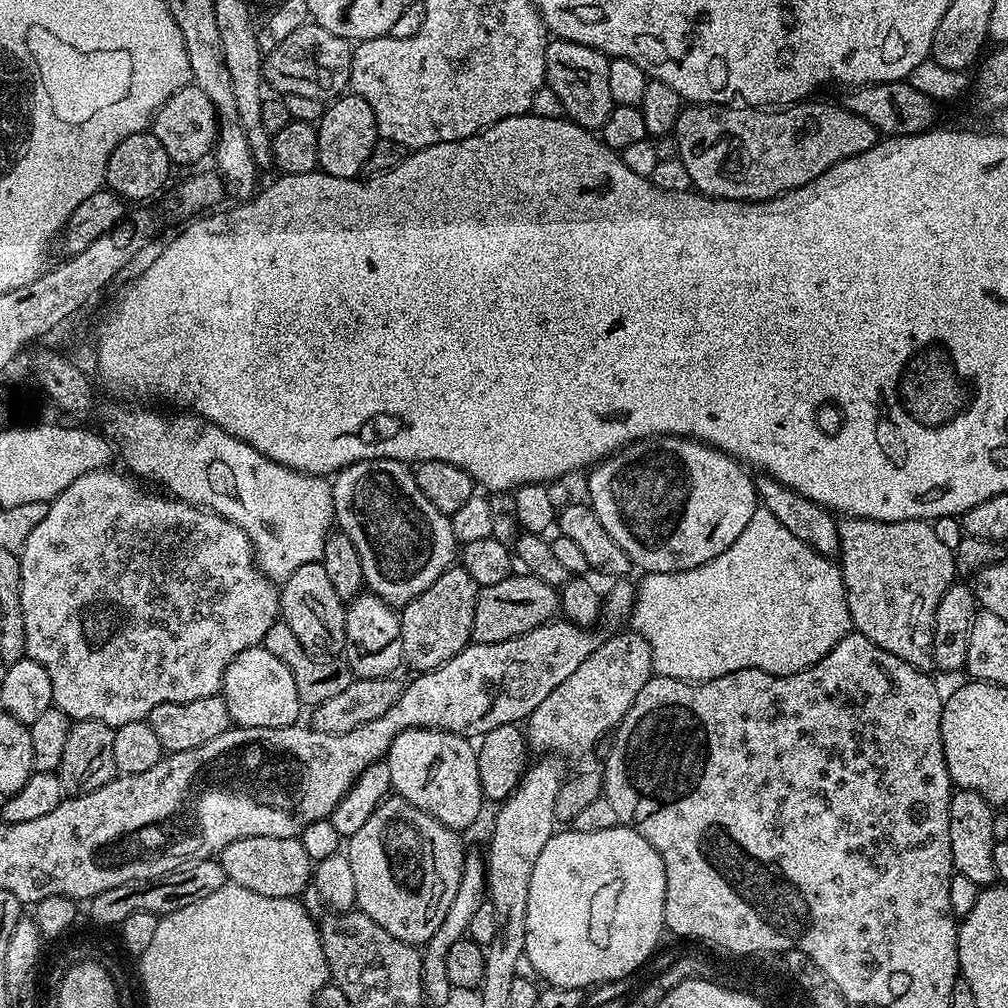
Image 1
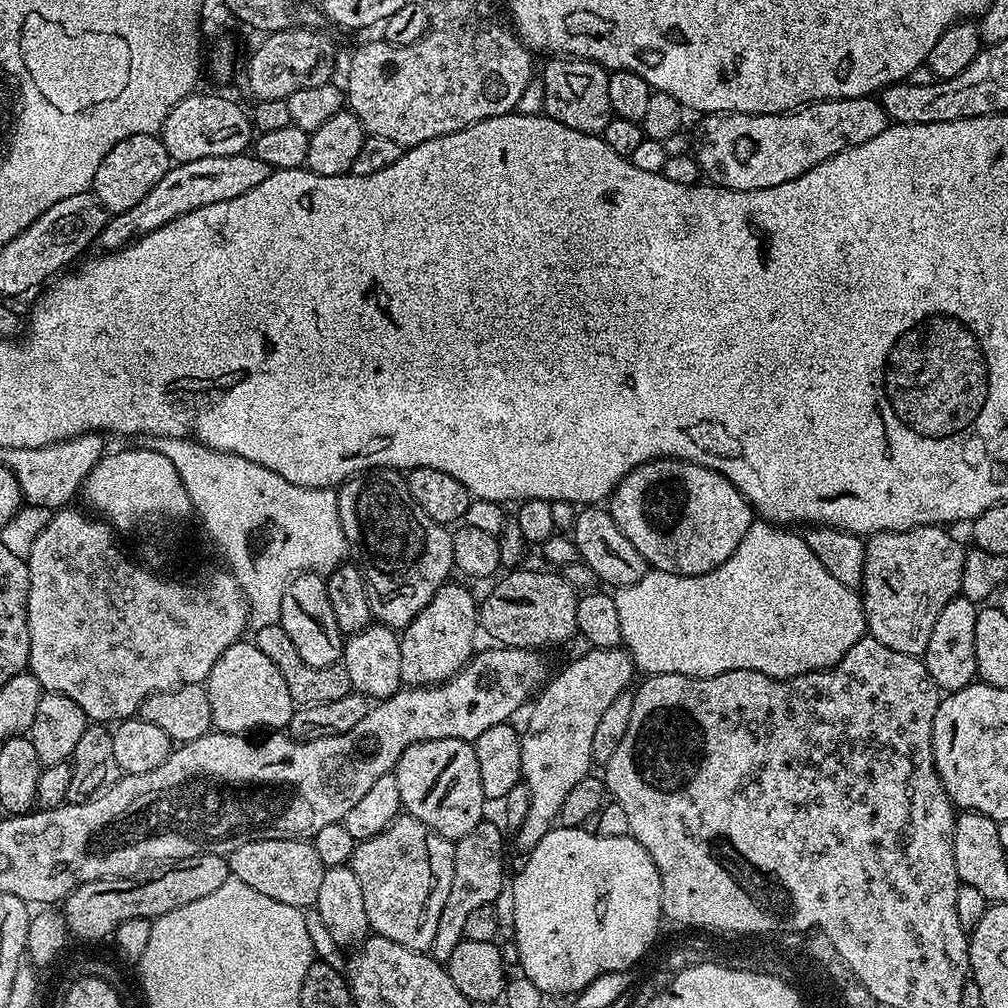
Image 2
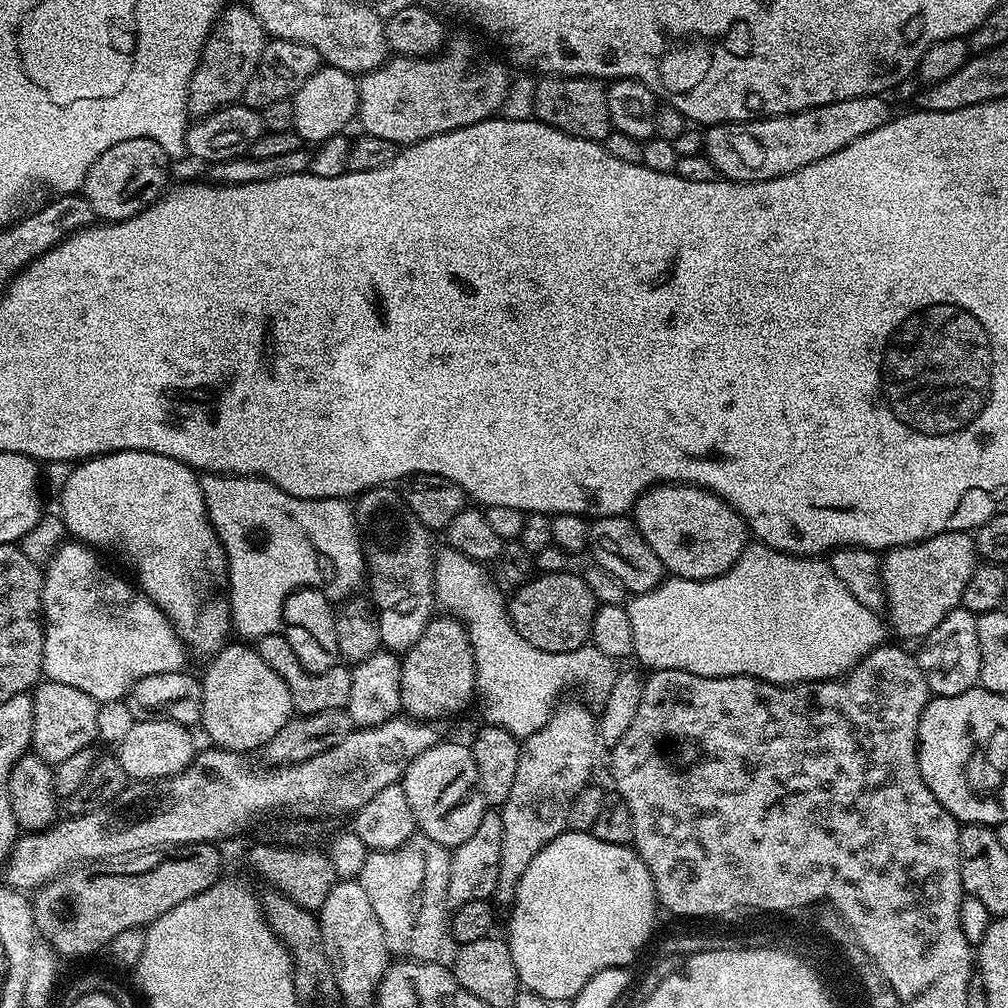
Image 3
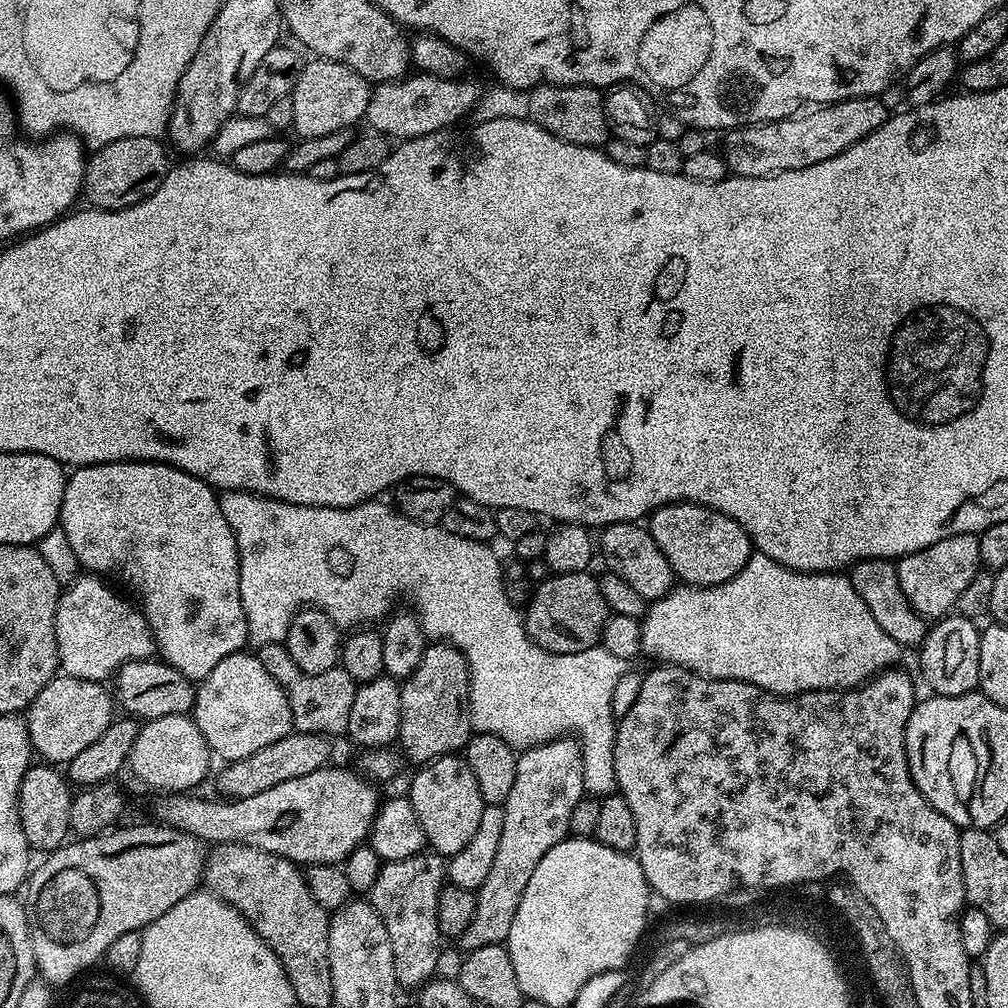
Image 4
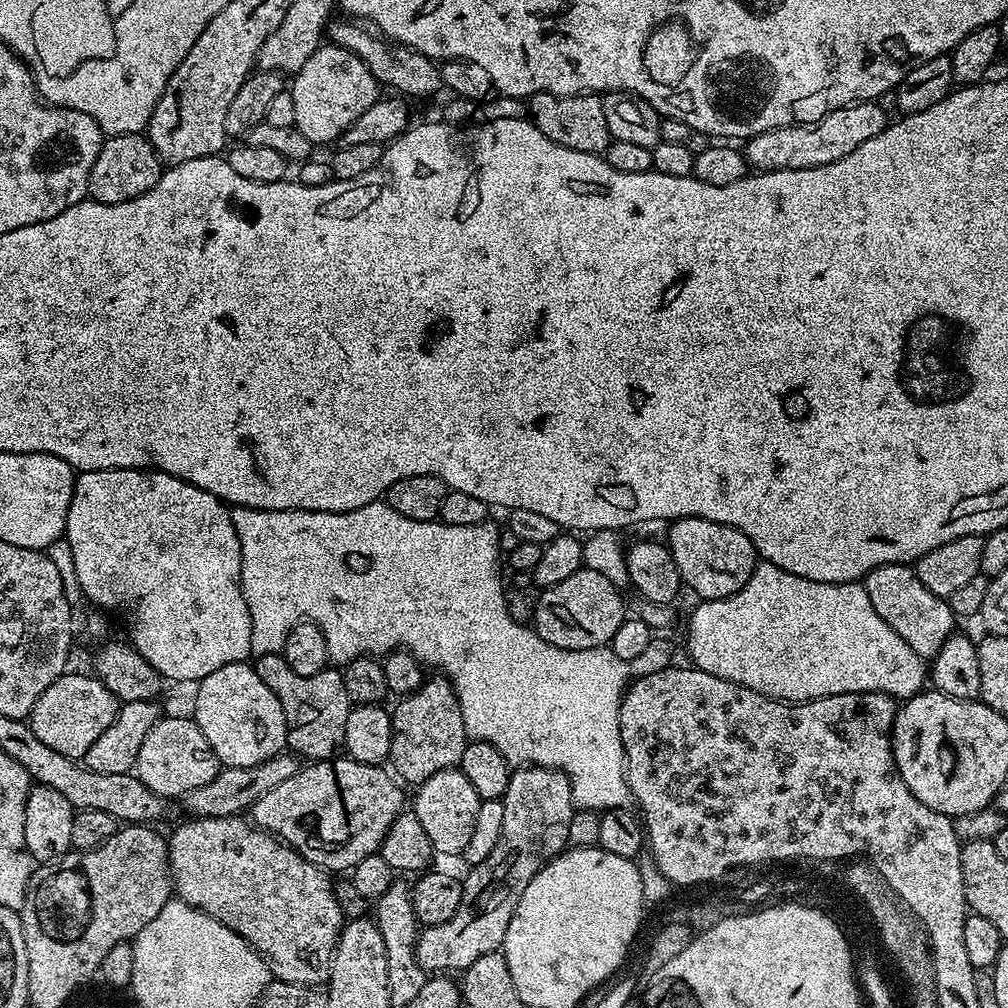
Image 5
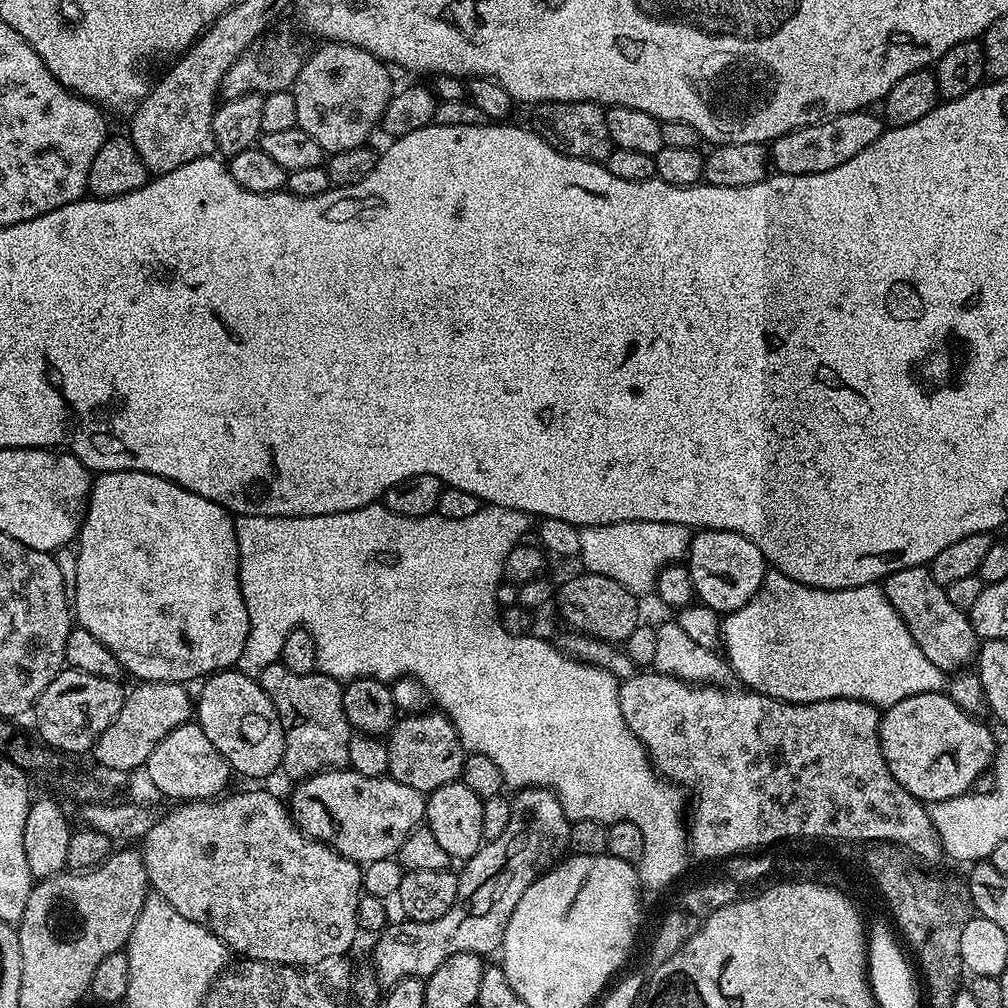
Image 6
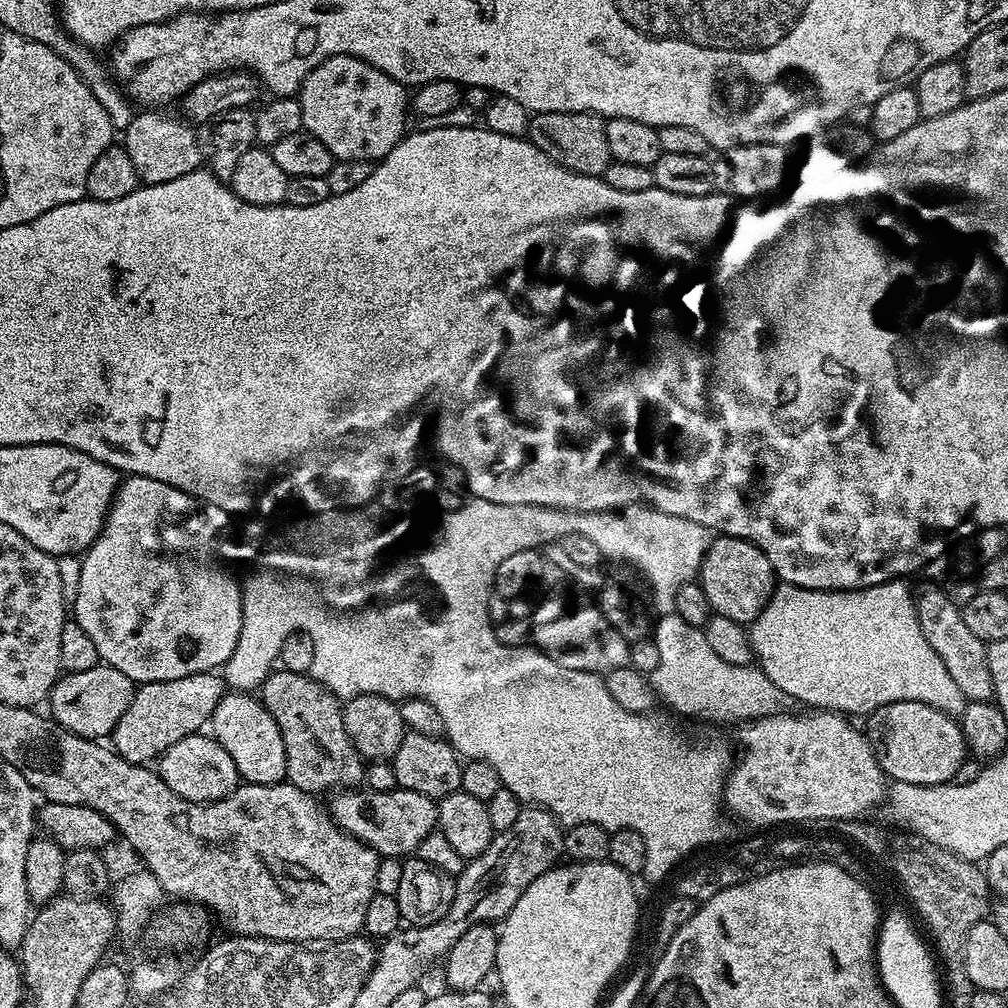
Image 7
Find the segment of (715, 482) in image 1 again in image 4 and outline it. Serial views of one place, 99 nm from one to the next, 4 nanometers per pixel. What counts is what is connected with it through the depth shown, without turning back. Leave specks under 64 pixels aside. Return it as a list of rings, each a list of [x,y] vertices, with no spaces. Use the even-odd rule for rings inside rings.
[[[664,504],[647,517],[646,527],[654,542],[658,542],[658,550],[666,554],[666,562],[670,562],[673,577],[688,586],[709,588],[730,582],[730,578],[734,578],[734,574],[738,574],[738,570],[742,570],[742,566],[746,566],[746,562],[754,555],[752,539],[746,530],[742,530],[742,526],[738,526],[738,522],[734,522],[734,518],[701,504]]]

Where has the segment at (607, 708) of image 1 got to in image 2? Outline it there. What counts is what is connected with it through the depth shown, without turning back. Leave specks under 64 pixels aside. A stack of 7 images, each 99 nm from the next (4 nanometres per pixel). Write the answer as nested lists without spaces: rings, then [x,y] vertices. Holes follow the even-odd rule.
[[[621,646],[619,648],[592,648],[591,650],[584,650],[577,660],[572,660],[556,677],[553,675],[551,679],[545,683],[544,687],[539,689],[538,695],[535,697],[534,703],[531,705],[532,717],[528,720],[528,729],[523,729],[520,745],[522,746],[522,777],[526,781],[526,788],[528,784],[528,809],[524,812],[524,821],[520,824],[520,829],[516,832],[516,844],[523,850],[531,850],[535,844],[543,838],[547,832],[552,831],[554,825],[557,823],[560,811],[562,810],[562,802],[566,799],[566,794],[570,794],[570,790],[574,790],[574,786],[578,786],[578,782],[582,782],[584,776],[589,775],[593,771],[592,768],[592,747],[596,744],[596,731],[600,728],[600,719],[607,714],[612,708],[612,703],[623,694],[628,688],[628,683],[631,682],[632,676],[637,675],[636,663],[632,661],[631,654],[628,653],[627,648]]]

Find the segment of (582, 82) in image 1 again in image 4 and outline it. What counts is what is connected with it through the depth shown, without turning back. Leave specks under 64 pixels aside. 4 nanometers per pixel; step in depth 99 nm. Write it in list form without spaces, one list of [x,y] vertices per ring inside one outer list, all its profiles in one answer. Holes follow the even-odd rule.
[[[538,84],[528,92],[528,119],[542,130],[571,144],[603,149],[610,139],[608,119],[604,109],[605,93],[591,84]]]

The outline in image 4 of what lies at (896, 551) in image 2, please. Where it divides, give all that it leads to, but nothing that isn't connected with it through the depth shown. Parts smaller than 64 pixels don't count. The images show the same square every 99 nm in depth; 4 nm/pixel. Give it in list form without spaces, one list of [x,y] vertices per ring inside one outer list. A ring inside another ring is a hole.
[[[959,532],[950,538],[942,538],[942,542],[934,542],[914,554],[906,554],[895,561],[898,574],[898,586],[902,586],[902,594],[906,594],[906,602],[915,612],[929,622],[935,622],[951,613],[958,602],[958,594],[974,582],[976,573],[981,571],[980,555],[978,554],[979,535],[974,532]]]

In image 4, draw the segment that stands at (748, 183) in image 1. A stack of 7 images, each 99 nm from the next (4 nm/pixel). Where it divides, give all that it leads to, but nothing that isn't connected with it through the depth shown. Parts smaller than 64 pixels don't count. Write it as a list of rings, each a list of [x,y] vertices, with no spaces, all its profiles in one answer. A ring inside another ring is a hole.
[[[859,96],[837,104],[816,106],[786,120],[750,124],[746,128],[729,131],[722,147],[729,173],[737,176],[773,176],[786,170],[802,170],[806,166],[826,162],[826,158],[842,154],[842,150],[874,134],[878,126],[888,121],[890,109],[882,101],[874,96]]]

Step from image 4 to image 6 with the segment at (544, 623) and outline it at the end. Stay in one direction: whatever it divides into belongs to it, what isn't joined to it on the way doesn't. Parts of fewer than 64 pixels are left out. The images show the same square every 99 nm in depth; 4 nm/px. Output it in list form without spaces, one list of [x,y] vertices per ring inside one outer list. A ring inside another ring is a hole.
[[[591,571],[566,581],[561,588],[559,585],[556,592],[556,607],[573,631],[611,644],[622,644],[637,628],[640,623],[637,604],[640,604],[639,597],[618,585],[614,579]]]

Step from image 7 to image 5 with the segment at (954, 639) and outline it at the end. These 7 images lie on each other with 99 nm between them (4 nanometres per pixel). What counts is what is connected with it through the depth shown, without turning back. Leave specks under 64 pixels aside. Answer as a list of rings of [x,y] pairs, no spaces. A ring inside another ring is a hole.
[[[883,564],[873,568],[863,581],[866,595],[870,597],[875,612],[926,662],[942,650],[946,638],[950,638],[957,631],[958,618],[950,610],[947,599],[938,594],[930,594],[926,586],[918,578],[915,567],[906,564]]]

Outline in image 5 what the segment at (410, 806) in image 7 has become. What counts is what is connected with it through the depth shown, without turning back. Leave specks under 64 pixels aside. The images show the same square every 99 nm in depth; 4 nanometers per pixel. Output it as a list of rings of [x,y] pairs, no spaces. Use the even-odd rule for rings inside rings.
[[[347,758],[317,760],[305,763],[300,772],[294,774],[294,778],[286,778],[286,782],[274,786],[274,790],[262,794],[262,798],[258,798],[258,802],[251,806],[250,819],[255,827],[279,837],[311,864],[317,864],[332,874],[344,874],[358,866],[362,858],[379,853],[386,838],[386,830],[390,830],[394,818],[405,811],[403,790],[393,773],[379,764],[363,764]]]

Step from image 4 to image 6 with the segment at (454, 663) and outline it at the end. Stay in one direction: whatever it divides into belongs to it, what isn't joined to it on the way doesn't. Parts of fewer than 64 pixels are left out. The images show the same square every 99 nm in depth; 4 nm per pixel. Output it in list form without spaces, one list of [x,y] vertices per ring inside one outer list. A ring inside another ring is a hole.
[[[439,710],[419,712],[417,716],[401,715],[387,733],[386,743],[390,754],[388,775],[425,794],[438,790],[438,786],[455,784],[459,781],[466,755],[458,730],[450,718]]]

